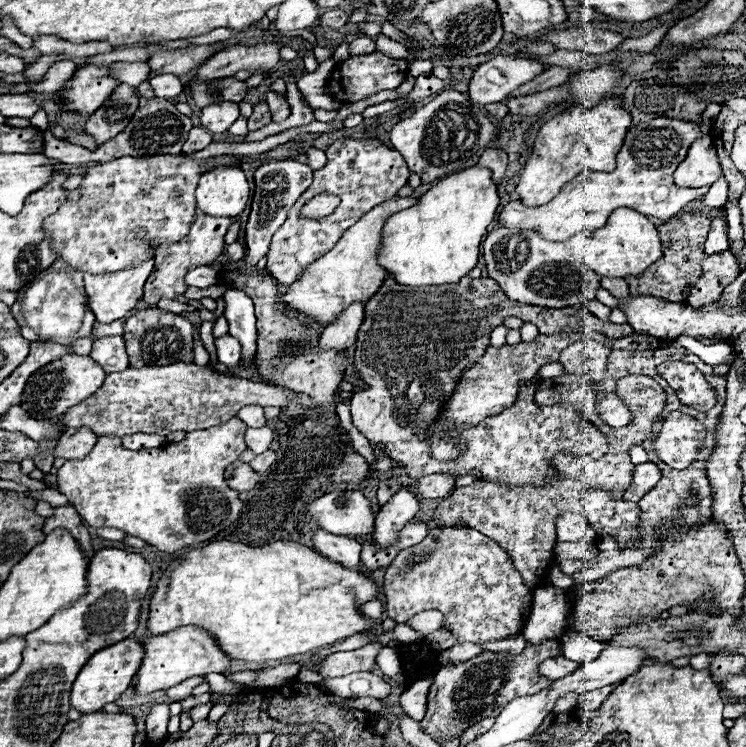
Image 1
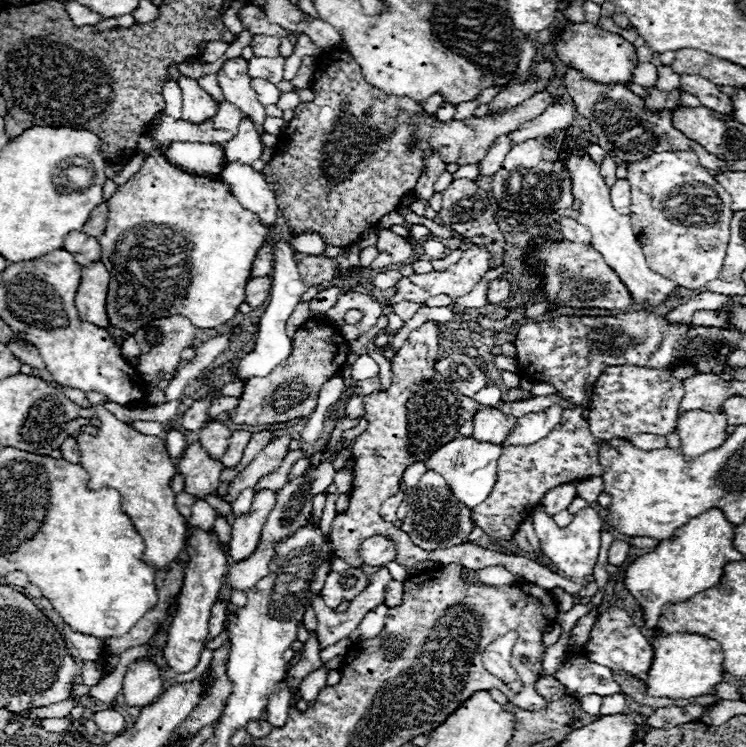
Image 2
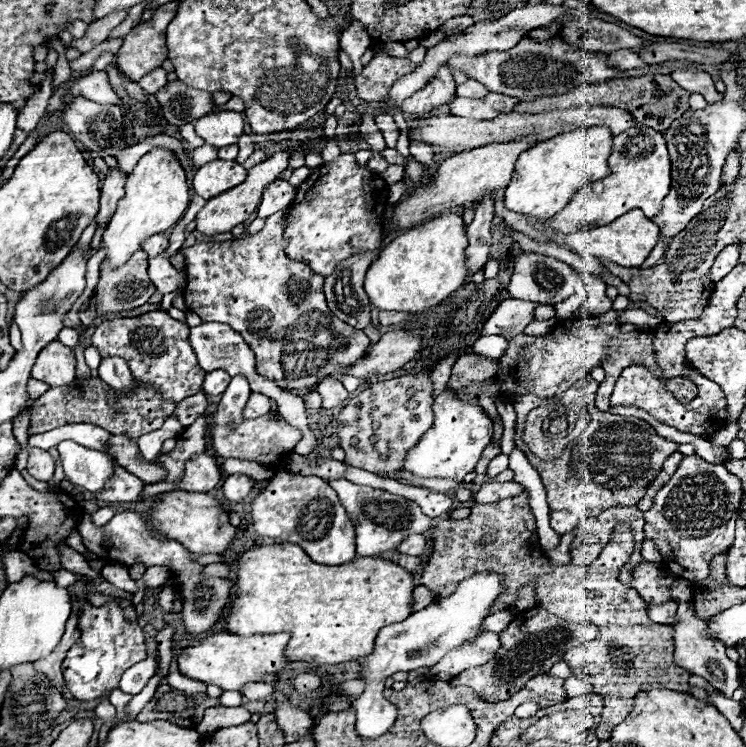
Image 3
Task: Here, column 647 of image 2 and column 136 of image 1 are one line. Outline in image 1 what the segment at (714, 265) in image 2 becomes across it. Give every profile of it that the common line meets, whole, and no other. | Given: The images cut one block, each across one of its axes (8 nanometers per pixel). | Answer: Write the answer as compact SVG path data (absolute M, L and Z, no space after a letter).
M122 156L116 158L112 162L104 162L98 166L88 168L88 174L84 176L82 184L78 190L70 190L68 192L68 200L66 204L62 204L62 208L58 208L56 214L46 218L46 234L54 240L54 250L58 252L58 256L62 260L66 260L72 268L78 268L82 272L94 272L94 274L102 274L102 272L116 272L118 268L126 268L138 260L146 260L154 256L154 248L158 248L158 244L166 242L166 240L178 240L182 236L186 236L188 228L190 228L190 220L194 220L196 214L196 200L194 200L194 188L198 184L198 176L202 176L204 172L200 170L200 160L192 160L192 158L184 158L184 156L150 156L150 158L132 158L132 156Z

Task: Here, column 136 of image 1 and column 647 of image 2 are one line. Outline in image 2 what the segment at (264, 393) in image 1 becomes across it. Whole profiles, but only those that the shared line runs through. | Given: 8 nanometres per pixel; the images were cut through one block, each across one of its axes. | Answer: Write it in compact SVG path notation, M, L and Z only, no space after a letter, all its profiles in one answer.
M608 366L592 392L590 402L590 432L600 440L630 438L634 434L656 434L668 436L676 430L678 408L684 398L682 380L672 376L668 370L642 368L642 366Z

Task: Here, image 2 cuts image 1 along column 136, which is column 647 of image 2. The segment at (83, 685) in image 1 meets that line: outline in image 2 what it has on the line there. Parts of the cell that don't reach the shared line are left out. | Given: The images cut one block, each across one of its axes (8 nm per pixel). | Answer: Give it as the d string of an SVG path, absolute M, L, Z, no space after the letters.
M610 608L604 614L600 614L600 620L594 624L594 628L590 632L590 640L584 646L582 654L596 664L608 666L610 670L616 670L616 672L624 670L632 676L646 674L650 670L652 658L654 658L652 644L648 642L648 638L642 636L642 632L634 626L632 618L620 608Z

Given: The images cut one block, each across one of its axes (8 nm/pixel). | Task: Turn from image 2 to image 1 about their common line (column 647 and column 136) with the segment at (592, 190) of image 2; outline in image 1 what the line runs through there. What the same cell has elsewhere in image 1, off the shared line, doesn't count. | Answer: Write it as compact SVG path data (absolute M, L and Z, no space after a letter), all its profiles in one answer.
M144 260L140 264L128 266L124 270L118 272L110 272L110 274L90 274L84 272L84 286L86 286L86 296L88 296L88 306L96 316L96 322L102 324L110 324L114 320L124 318L142 298L142 288L144 282L148 280L150 272L154 268L154 260Z

